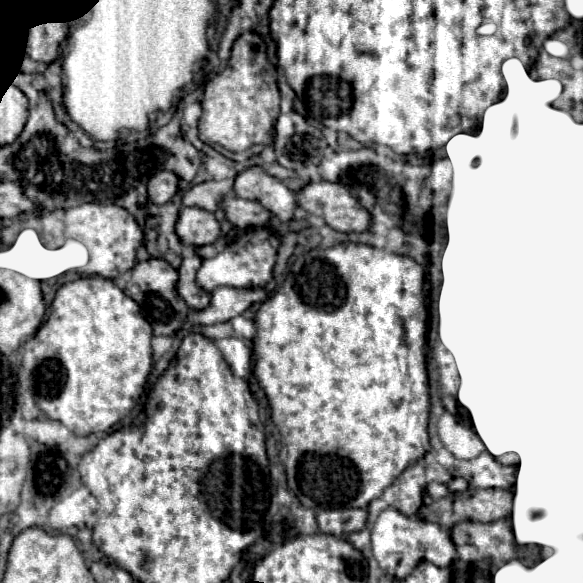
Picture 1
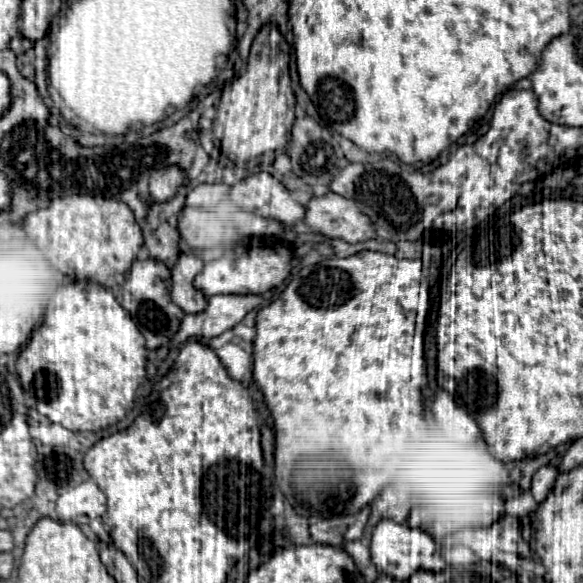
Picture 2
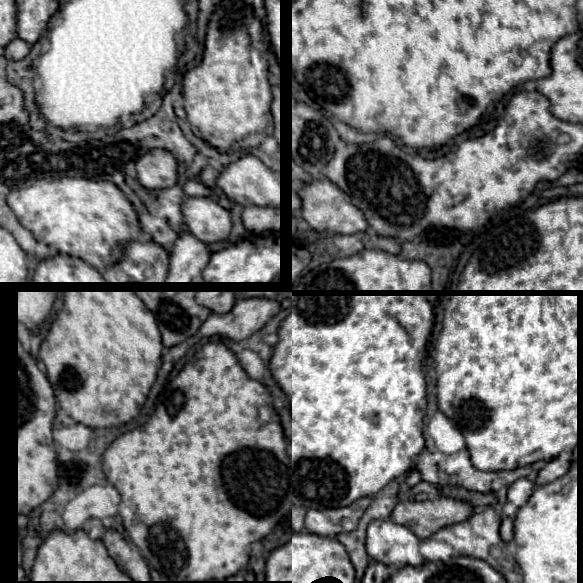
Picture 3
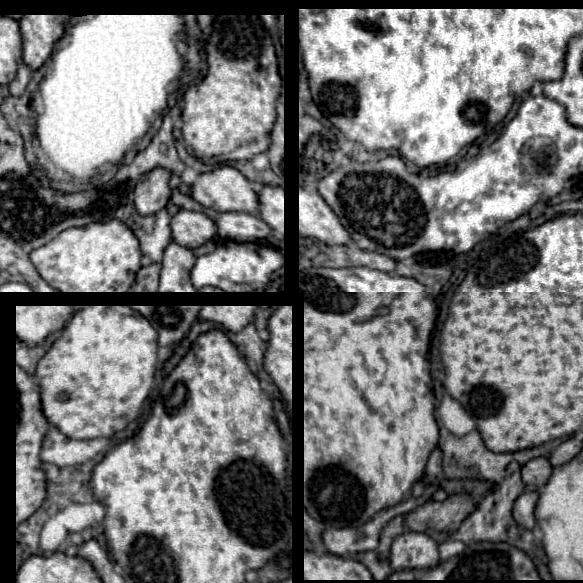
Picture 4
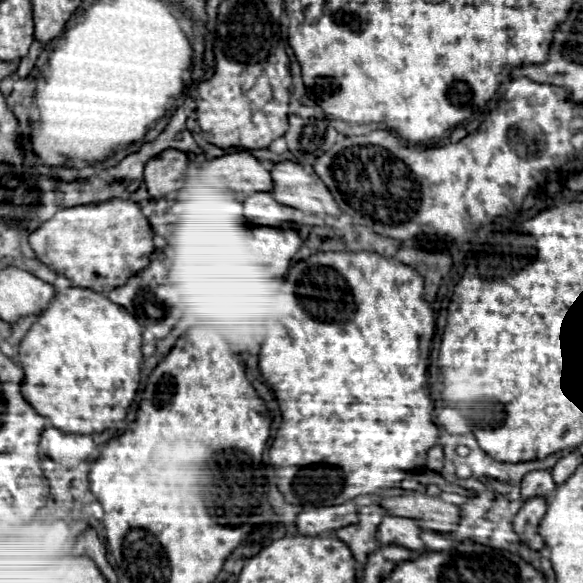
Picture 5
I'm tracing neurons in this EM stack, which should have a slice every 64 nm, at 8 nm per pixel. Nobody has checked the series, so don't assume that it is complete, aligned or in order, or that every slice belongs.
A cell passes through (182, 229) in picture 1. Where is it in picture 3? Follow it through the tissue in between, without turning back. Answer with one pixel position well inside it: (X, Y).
(209, 221)

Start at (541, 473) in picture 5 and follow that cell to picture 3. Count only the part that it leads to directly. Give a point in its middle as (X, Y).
(519, 493)

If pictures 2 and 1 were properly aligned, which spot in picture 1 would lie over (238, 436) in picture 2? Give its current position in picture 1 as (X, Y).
(242, 428)

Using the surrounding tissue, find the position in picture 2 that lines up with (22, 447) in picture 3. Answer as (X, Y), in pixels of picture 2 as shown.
(3, 446)

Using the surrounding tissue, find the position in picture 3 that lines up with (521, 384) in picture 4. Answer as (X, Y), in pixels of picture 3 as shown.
(511, 403)

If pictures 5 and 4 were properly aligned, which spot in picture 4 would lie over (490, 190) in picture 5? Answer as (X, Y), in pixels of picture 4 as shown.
(496, 204)

